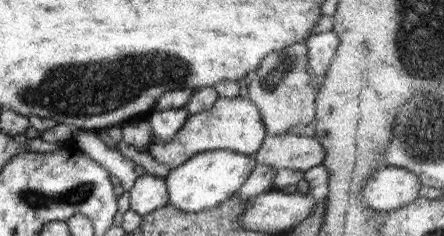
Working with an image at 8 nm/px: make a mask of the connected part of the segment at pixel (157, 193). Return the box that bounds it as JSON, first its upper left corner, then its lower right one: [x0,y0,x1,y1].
[129,172,168,217]

